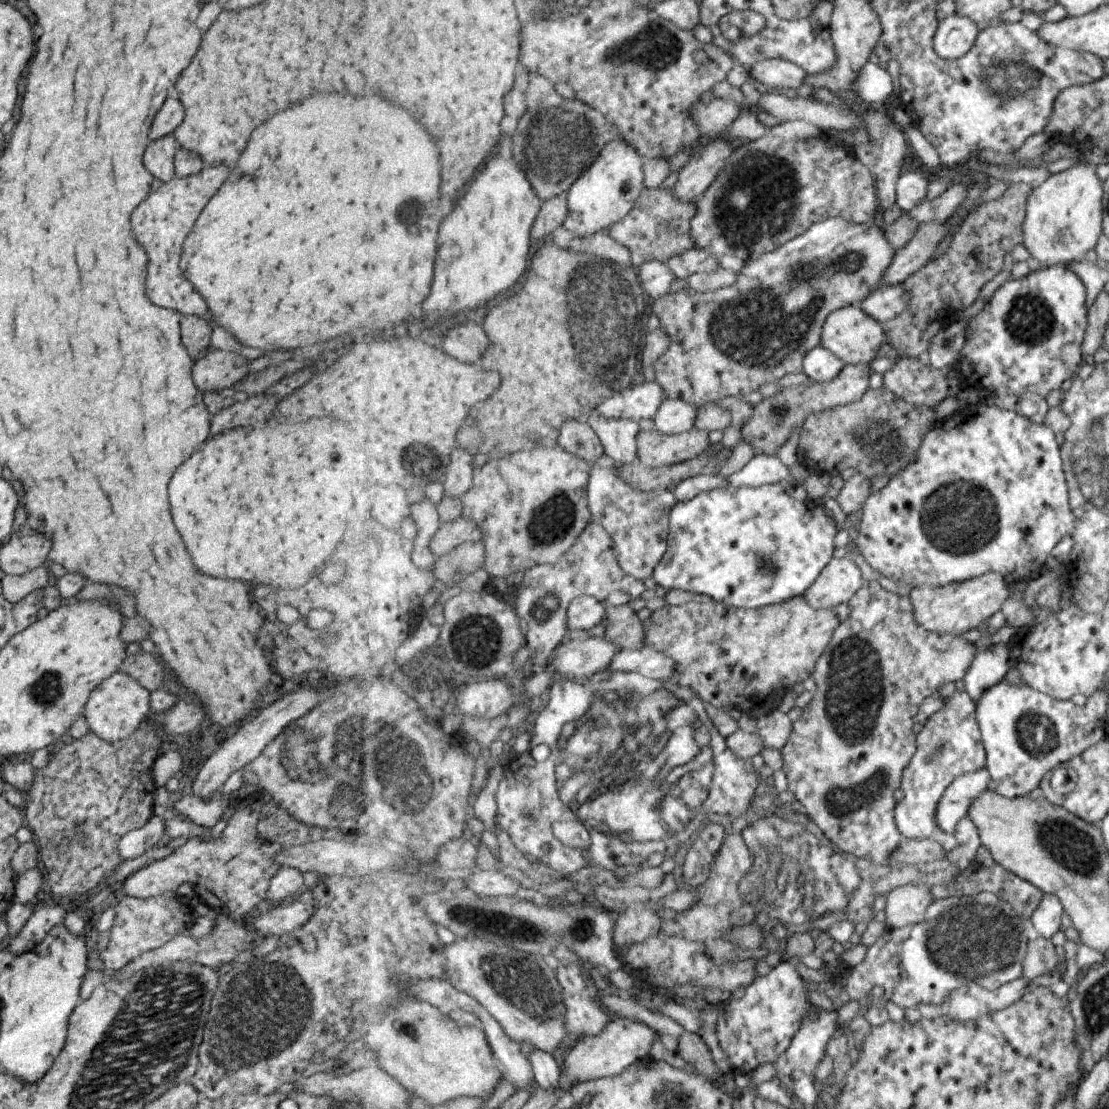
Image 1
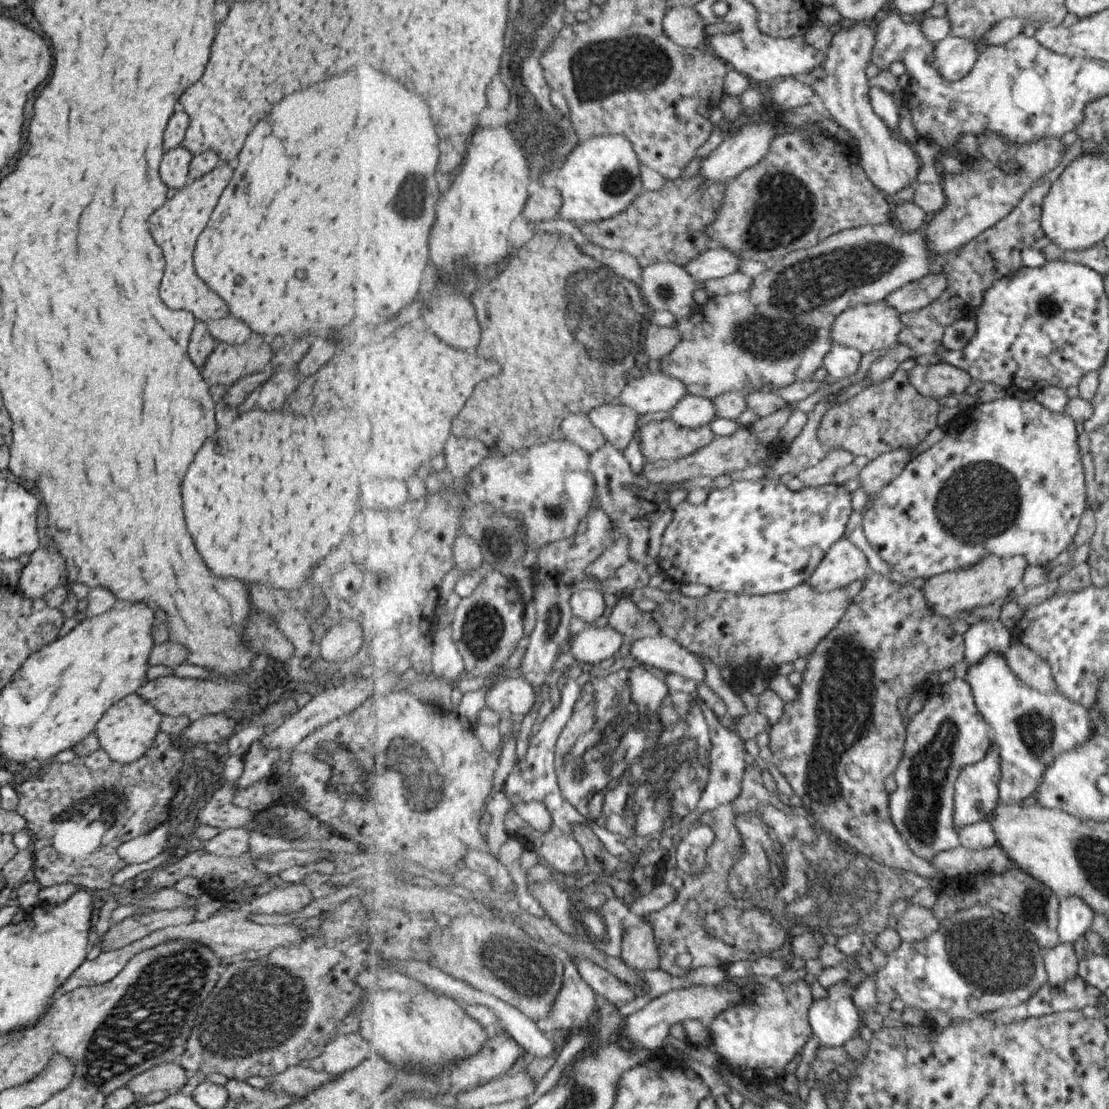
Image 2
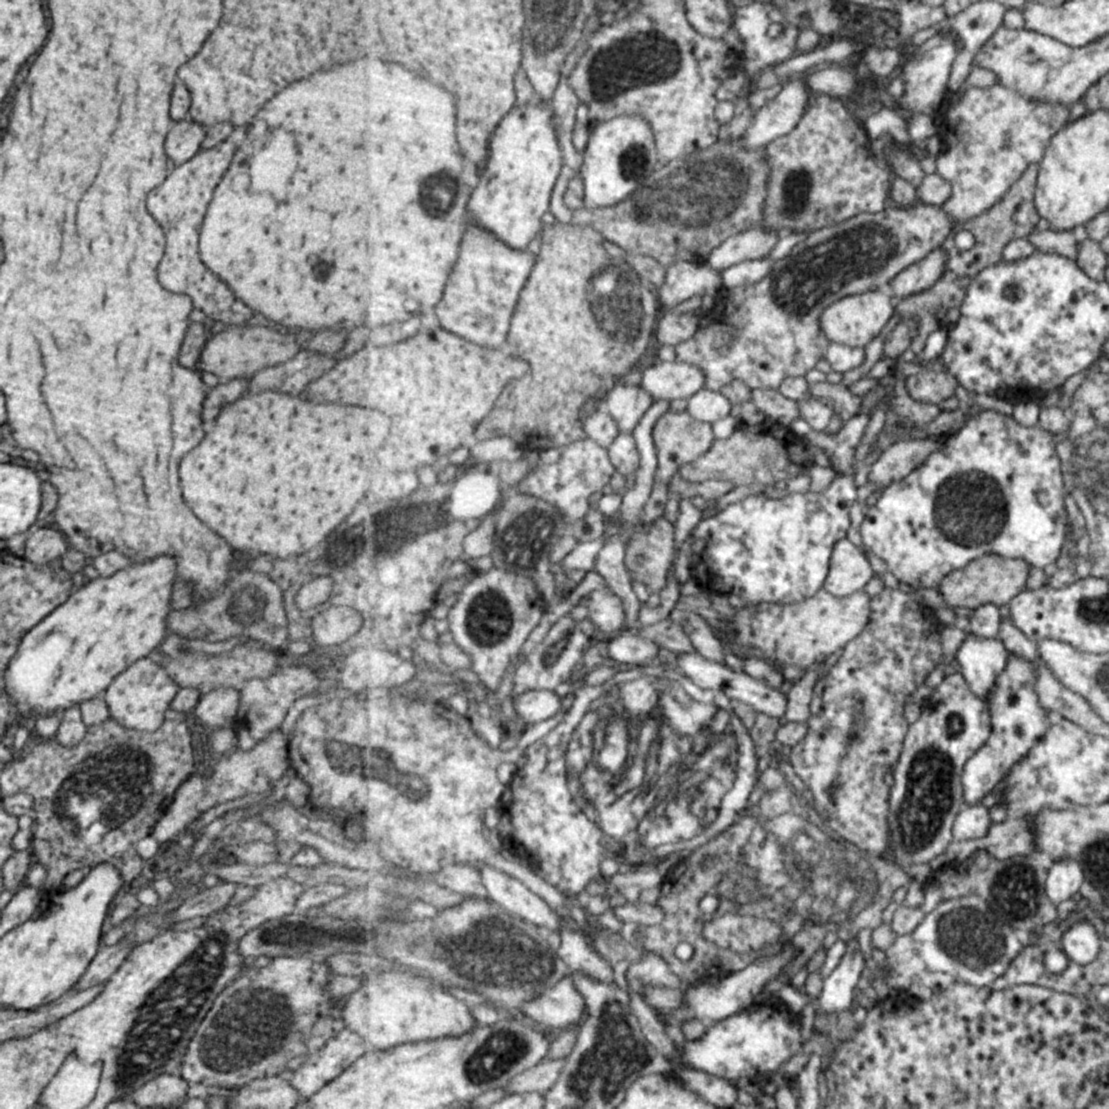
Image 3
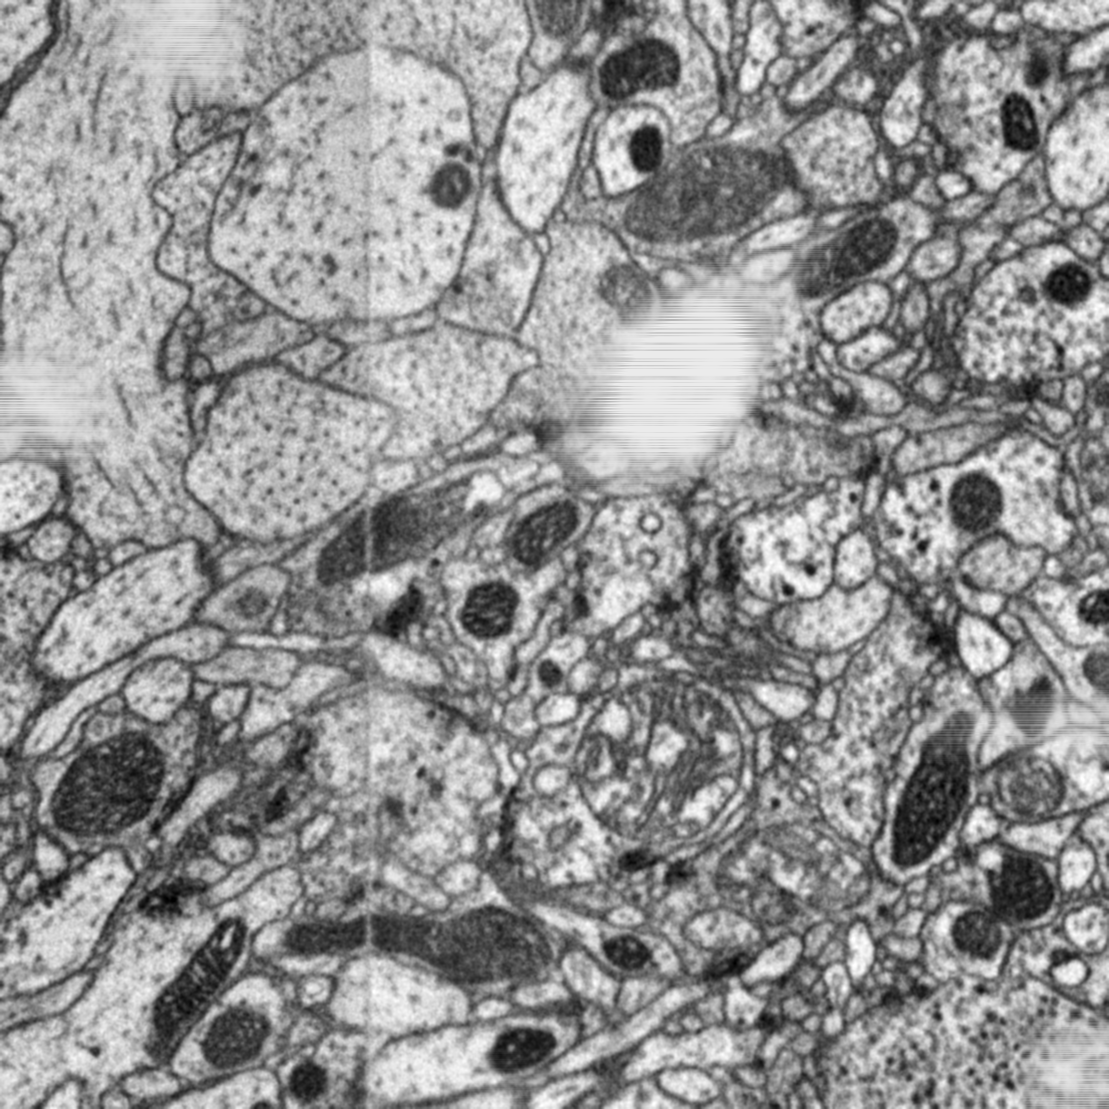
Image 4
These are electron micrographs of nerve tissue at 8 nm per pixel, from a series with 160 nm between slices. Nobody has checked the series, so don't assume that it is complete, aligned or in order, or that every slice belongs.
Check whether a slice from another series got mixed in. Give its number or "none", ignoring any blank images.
none

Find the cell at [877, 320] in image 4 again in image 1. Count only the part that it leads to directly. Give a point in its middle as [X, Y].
[856, 337]

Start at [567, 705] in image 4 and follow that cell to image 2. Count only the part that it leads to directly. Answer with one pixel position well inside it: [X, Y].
[516, 698]

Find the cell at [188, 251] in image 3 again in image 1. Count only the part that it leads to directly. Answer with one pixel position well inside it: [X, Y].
[161, 222]

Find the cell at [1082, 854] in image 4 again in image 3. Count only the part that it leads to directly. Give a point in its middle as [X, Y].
[1064, 878]

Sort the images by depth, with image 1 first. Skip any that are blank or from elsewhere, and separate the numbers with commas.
1, 2, 3, 4

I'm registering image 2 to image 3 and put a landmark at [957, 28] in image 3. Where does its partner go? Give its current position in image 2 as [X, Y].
[963, 42]

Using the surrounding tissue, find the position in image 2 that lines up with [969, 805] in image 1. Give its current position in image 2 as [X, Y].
[976, 811]

